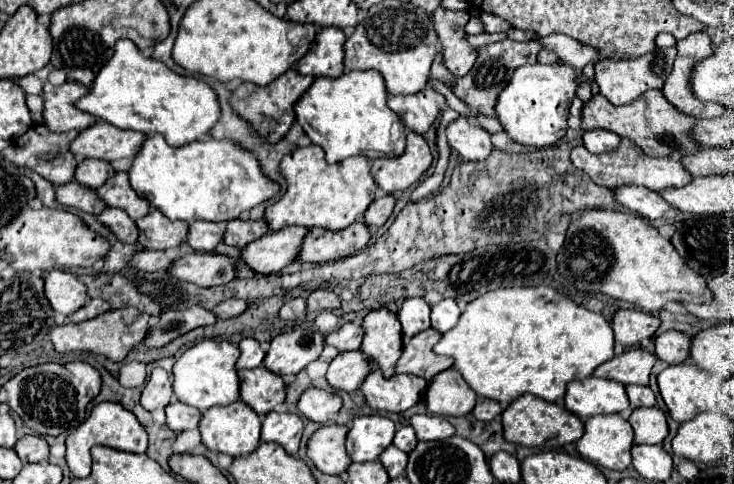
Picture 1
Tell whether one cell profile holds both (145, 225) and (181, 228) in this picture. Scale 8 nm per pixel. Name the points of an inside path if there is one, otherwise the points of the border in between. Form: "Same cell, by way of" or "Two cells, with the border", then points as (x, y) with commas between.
Same cell, by way of (163, 233)

